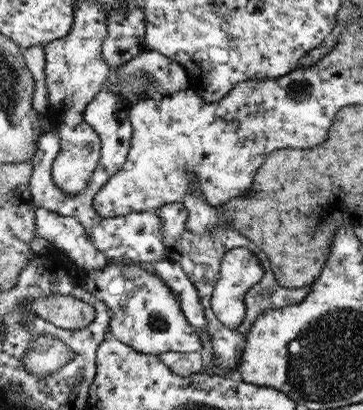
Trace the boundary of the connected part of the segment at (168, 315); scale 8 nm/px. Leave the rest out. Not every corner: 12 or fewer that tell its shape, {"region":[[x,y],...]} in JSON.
{"region":[[109,261],[89,292],[146,355],[204,348],[149,264]]}

